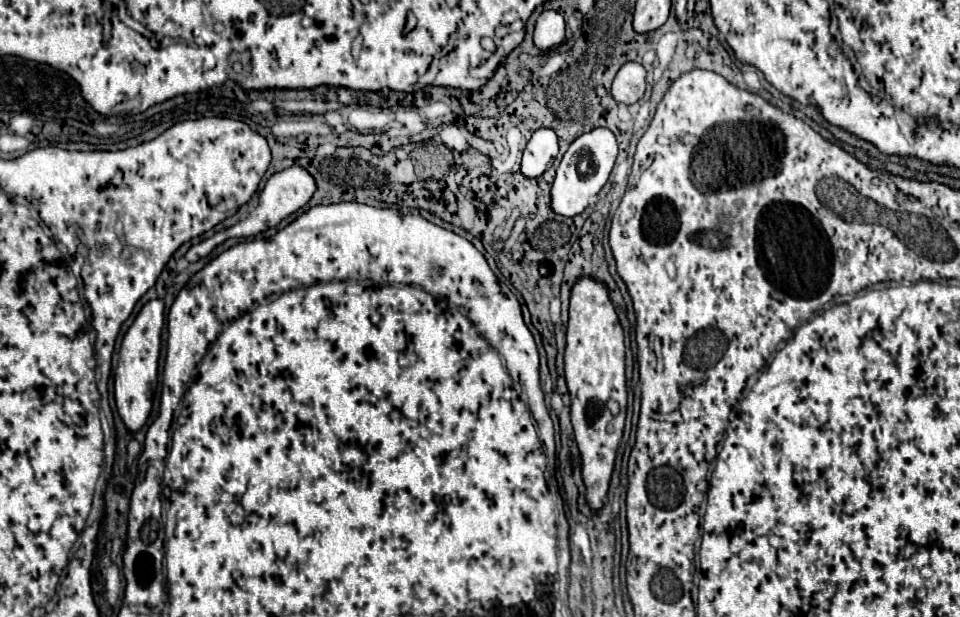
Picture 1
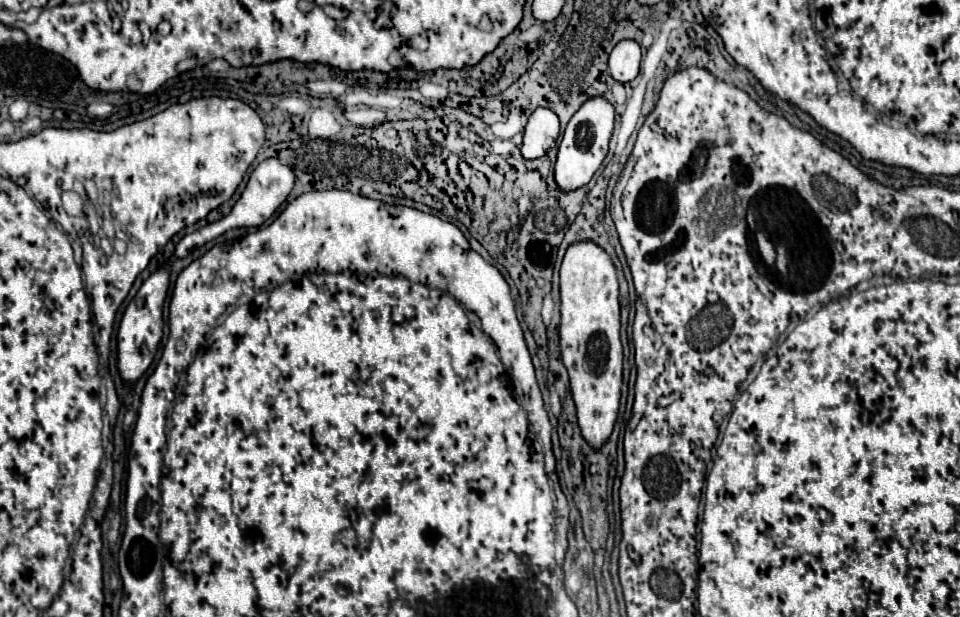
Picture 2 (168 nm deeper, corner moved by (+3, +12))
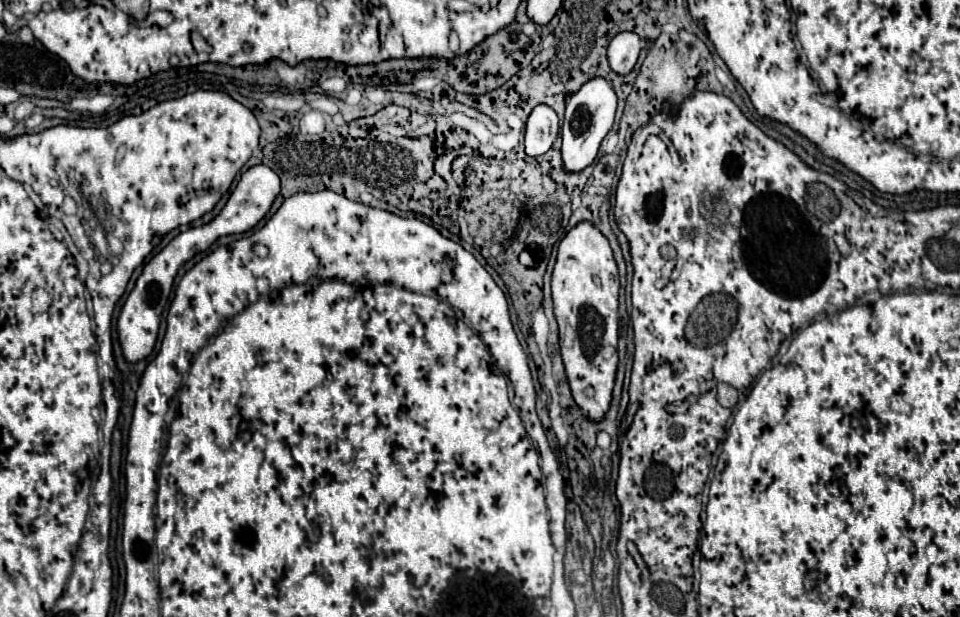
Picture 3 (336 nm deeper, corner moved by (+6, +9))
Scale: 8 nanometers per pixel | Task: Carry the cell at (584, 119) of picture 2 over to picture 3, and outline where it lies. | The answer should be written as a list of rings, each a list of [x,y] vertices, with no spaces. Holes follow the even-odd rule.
[[[592,77],[566,101],[566,117],[562,123],[562,159],[566,171],[582,171],[598,153],[606,133],[612,129],[616,113],[616,93],[604,77]]]

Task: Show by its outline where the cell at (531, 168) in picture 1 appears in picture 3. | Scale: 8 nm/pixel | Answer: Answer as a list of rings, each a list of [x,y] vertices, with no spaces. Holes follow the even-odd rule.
[[[536,105],[526,123],[526,153],[538,157],[546,153],[558,137],[560,119],[556,111],[548,105]]]

